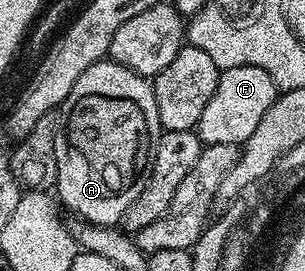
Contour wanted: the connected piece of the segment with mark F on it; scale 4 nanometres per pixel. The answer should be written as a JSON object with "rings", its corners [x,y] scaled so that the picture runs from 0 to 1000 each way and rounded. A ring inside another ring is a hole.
{"rings":[[[754,247],[725,266],[715,321],[702,351],[689,351],[689,380],[662,406],[662,439],[649,439],[636,487],[656,502],[669,535],[754,528],[787,542],[820,498],[833,498],[833,469],[859,443],[859,424],[885,410],[902,380],[911,332],[898,292],[859,262],[859,247]]]}

